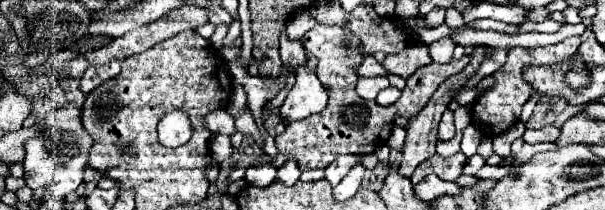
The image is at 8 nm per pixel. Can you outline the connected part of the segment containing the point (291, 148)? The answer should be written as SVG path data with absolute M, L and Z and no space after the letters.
M316 24L312 30L308 30L302 36L302 46L308 54L316 56L316 60L318 60L316 74L321 84L324 84L324 88L328 88L328 106L322 112L312 114L304 120L290 122L286 126L284 134L276 136L278 154L272 158L274 168L280 168L286 160L298 162L300 170L324 168L332 160L336 160L338 154L370 154L370 152L378 150L388 140L396 116L402 116L402 118L416 116L426 106L426 102L430 100L430 96L434 94L438 84L442 84L446 78L450 78L454 74L460 74L462 68L470 62L468 56L462 56L460 60L450 60L446 64L424 66L424 70L420 70L420 78L414 78L412 92L402 92L402 98L398 102L378 108L378 104L374 100L362 100L356 96L356 90L354 90L354 84L358 80L354 76L354 68L362 60L362 54L356 52L354 34L350 34L338 26Z

